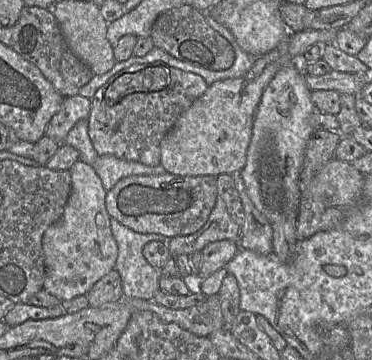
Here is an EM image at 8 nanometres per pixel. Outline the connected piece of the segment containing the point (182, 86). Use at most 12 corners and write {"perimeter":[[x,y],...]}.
{"perimeter":[[163,61],[164,89],[90,99],[98,156],[160,165],[160,144],[209,85]]}

